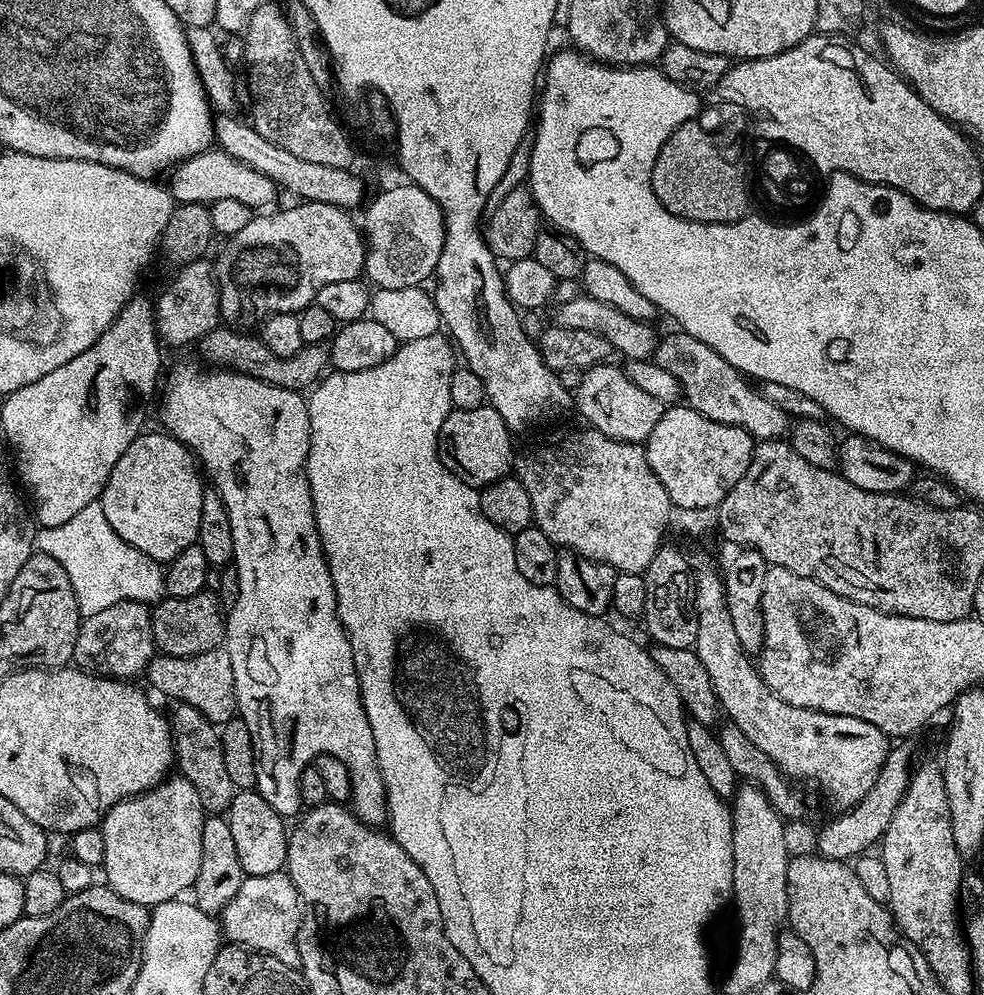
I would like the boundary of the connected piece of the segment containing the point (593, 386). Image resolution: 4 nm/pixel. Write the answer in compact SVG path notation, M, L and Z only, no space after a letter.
M605 362L595 364L583 373L581 384L574 391L574 408L584 415L588 423L585 425L595 431L627 444L643 445L650 430L654 430L658 423L658 418L662 418L665 405L660 404L658 398L646 394L639 386L634 386L621 367L615 368L612 362Z

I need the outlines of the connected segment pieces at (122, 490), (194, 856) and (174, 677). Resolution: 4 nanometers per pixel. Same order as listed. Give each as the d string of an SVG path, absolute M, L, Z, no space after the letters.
M163 430L148 431L141 431L134 442L126 446L126 454L114 462L114 470L110 470L110 478L104 483L98 509L104 515L103 523L112 528L118 538L134 546L134 550L142 550L142 554L151 560L167 562L197 543L202 522L202 498L206 488L200 485L202 476L192 449Z
M179 774L169 775L158 787L152 788L149 792L143 792L141 796L132 796L129 800L118 802L105 814L98 825L102 834L102 850L104 851L102 873L104 872L105 878L108 879L105 880L107 887L113 888L118 895L130 902L138 902L145 906L155 906L167 900L183 897L185 895L184 891L187 888L189 891L195 885L198 870L202 866L202 826L204 825L205 815L202 801L199 800L198 794L194 791L194 786L190 786L187 778Z
M223 646L193 656L157 654L148 664L146 680L162 695L169 696L169 701L194 706L194 710L201 712L210 723L217 726L223 726L237 715L234 666L230 666L230 654Z

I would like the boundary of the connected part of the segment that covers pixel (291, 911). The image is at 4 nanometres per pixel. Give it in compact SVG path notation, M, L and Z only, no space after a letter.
M281 870L265 876L250 876L244 879L240 892L230 898L222 913L222 936L229 945L243 945L265 956L278 958L286 966L296 968L300 955L296 949L296 931L300 925L302 905L296 887L287 871Z

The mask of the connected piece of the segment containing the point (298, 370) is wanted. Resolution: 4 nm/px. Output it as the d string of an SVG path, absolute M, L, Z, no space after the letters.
M218 326L199 341L198 348L208 355L208 360L212 363L209 365L241 372L267 384L282 386L291 392L303 393L311 389L329 371L330 348L328 344L306 344L298 350L298 354L279 356L274 354L274 350L270 350L270 346L261 342L259 335L247 336L244 332L247 331L237 330L232 326Z

